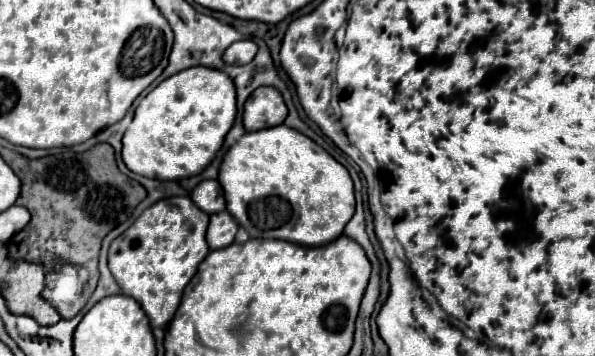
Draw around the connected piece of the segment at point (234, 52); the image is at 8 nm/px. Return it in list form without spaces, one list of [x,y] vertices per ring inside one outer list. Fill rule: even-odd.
[[[236,41],[236,43],[232,43],[226,51],[224,51],[224,61],[228,63],[228,65],[244,65],[244,63],[250,63],[252,59],[254,59],[254,55],[256,55],[256,51],[258,51],[258,47],[252,43],[252,41]]]

